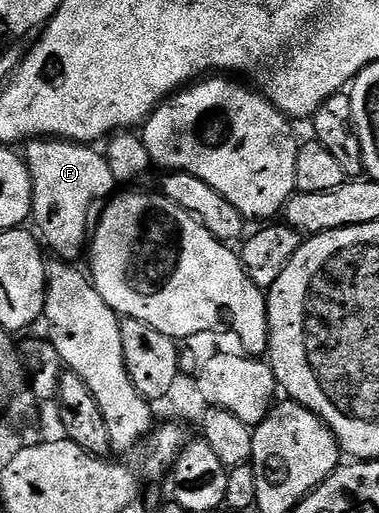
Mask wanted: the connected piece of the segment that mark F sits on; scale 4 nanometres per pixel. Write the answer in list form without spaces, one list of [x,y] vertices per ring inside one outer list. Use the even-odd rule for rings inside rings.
[[[41,138],[31,141],[22,152],[24,163],[27,164],[32,179],[31,223],[36,224],[35,231],[42,237],[43,243],[49,249],[52,247],[60,255],[57,257],[64,262],[76,262],[79,261],[78,258],[83,252],[85,255],[86,245],[90,240],[88,215],[92,212],[92,203],[95,200],[107,201],[118,188],[114,174],[110,174],[107,155],[100,153],[99,156],[96,150],[95,147],[87,144],[73,144],[70,140]]]

